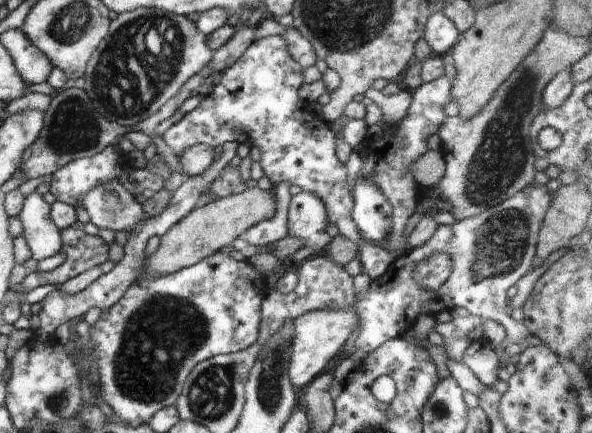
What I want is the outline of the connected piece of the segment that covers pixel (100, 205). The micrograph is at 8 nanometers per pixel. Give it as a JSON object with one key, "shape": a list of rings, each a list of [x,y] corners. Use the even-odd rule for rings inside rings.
{"shape":[[[110,181],[103,187],[95,186],[87,195],[83,195],[83,208],[87,210],[93,225],[116,232],[131,233],[143,219],[147,219],[142,205],[118,181]]]}

